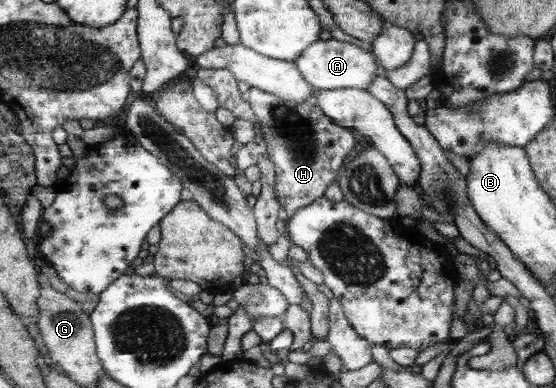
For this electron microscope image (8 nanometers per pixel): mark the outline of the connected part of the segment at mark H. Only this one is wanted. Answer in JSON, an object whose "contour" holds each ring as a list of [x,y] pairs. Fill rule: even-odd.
{"contour":[[[254,87],[243,92],[243,97],[250,102],[269,146],[269,156],[275,166],[275,189],[280,203],[278,216],[287,221],[298,210],[324,197],[338,170],[344,168],[344,158],[354,150],[356,136],[348,127],[334,123],[312,102],[290,102]]]}

